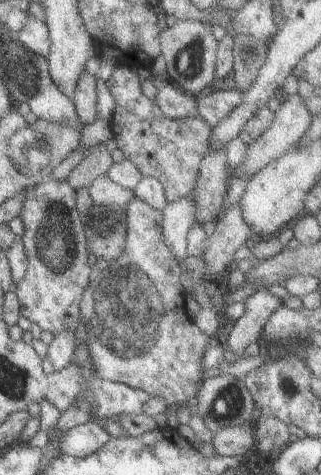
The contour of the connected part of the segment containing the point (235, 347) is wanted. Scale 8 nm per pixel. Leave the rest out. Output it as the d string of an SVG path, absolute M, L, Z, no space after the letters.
M260 289L245 299L244 313L234 321L226 336L228 351L241 358L243 351L250 344L258 341L262 327L268 321L270 314L282 305L282 301L267 290Z

